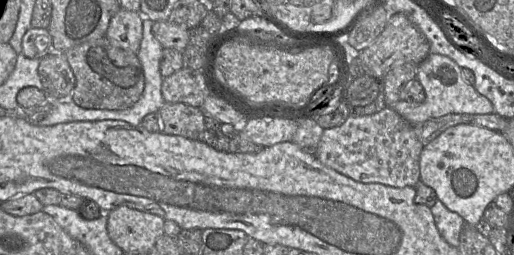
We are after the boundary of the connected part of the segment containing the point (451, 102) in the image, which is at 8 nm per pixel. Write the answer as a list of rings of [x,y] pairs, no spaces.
[[[430,53],[417,66],[416,79],[425,91],[425,100],[423,102],[415,103],[399,100],[393,105],[388,105],[410,124],[419,124],[450,113],[486,114],[495,112],[491,101],[481,95],[474,86],[465,80],[462,68],[448,56]]]

